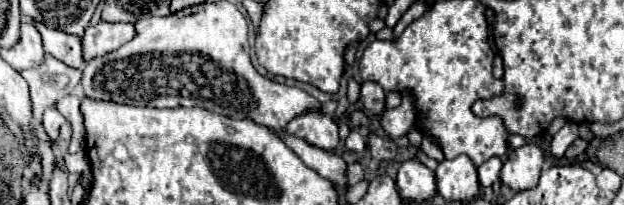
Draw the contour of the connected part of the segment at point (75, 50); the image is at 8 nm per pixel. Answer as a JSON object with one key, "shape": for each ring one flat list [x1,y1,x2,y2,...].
{"shape":[[33,22,37,32,43,38,43,50,49,52,53,58,61,60,63,64,71,66,71,68,83,68,83,56,81,56,81,40,59,32,59,30,49,30,47,26,43,26,41,22]]}

